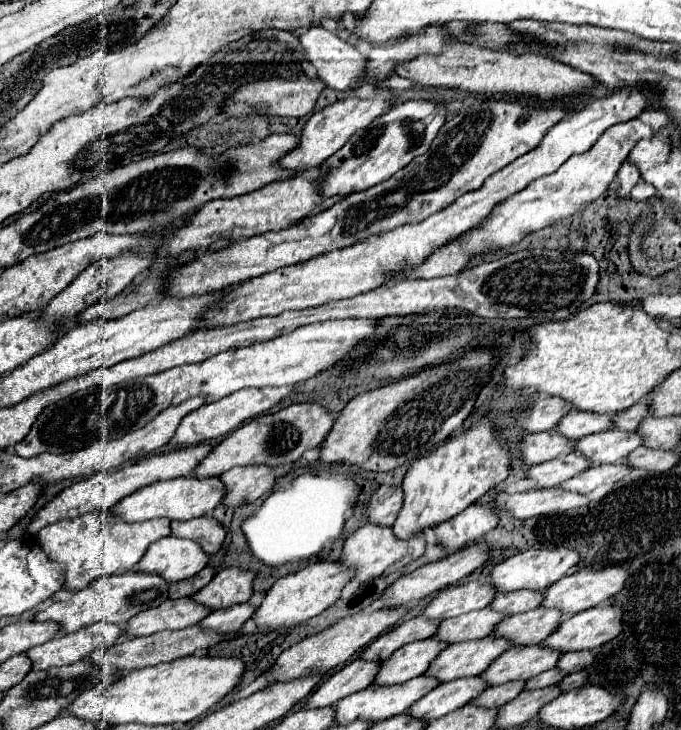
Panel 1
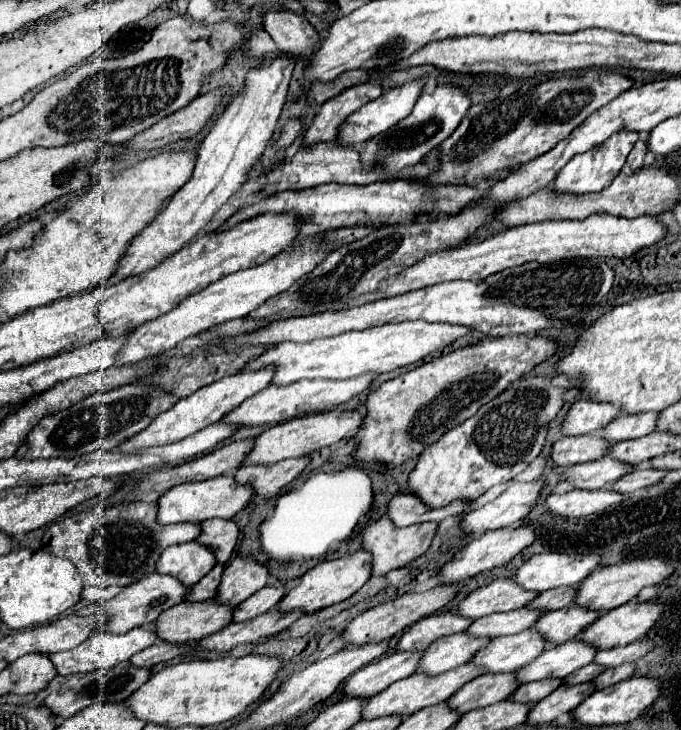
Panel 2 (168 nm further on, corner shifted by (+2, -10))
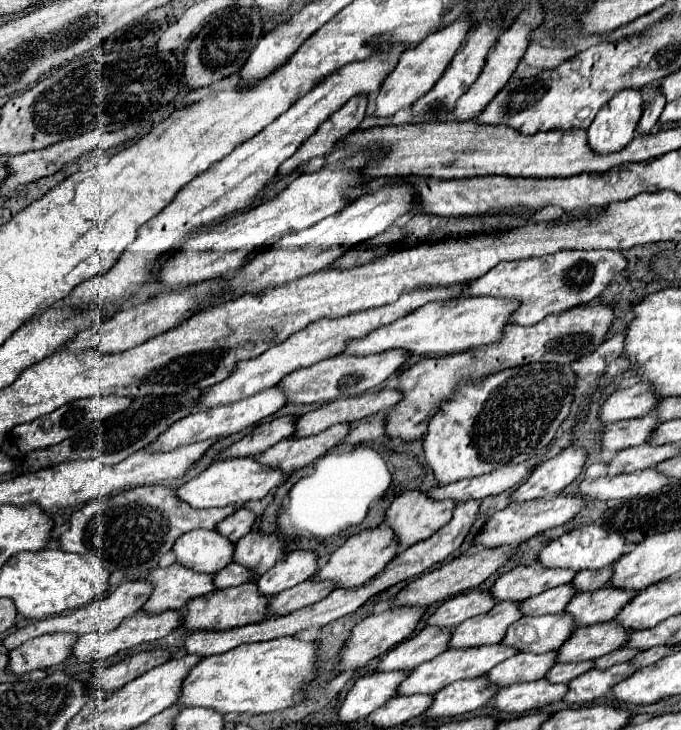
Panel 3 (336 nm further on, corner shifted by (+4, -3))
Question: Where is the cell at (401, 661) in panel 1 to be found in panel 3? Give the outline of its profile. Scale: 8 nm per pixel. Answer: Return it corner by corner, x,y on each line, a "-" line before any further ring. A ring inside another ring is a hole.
499,601
489,613
471,617
453,629
451,647
479,647
479,645
493,645
501,643
509,625
523,617
521,603
513,601

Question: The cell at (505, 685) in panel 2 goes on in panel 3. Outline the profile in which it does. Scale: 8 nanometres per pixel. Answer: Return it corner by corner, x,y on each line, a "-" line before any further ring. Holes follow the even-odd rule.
547,651
541,655
517,653
511,659
499,663
489,673
489,679
499,687
507,687
523,681
537,681
537,679
543,679
555,663
557,663
557,651

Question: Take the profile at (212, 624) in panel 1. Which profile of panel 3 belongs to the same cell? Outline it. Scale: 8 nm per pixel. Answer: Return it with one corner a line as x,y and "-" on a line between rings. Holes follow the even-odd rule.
293,551
289,557
277,561
267,573
259,577
259,591
273,597
285,589
303,583
319,571
319,557
313,551

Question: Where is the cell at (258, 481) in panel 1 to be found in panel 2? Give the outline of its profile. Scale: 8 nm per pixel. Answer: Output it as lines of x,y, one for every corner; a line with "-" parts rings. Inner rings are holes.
309,458
299,460
285,460
273,466
243,466
235,472
235,482
251,486
255,496
261,498
273,498
285,488
289,482
293,482
309,464

